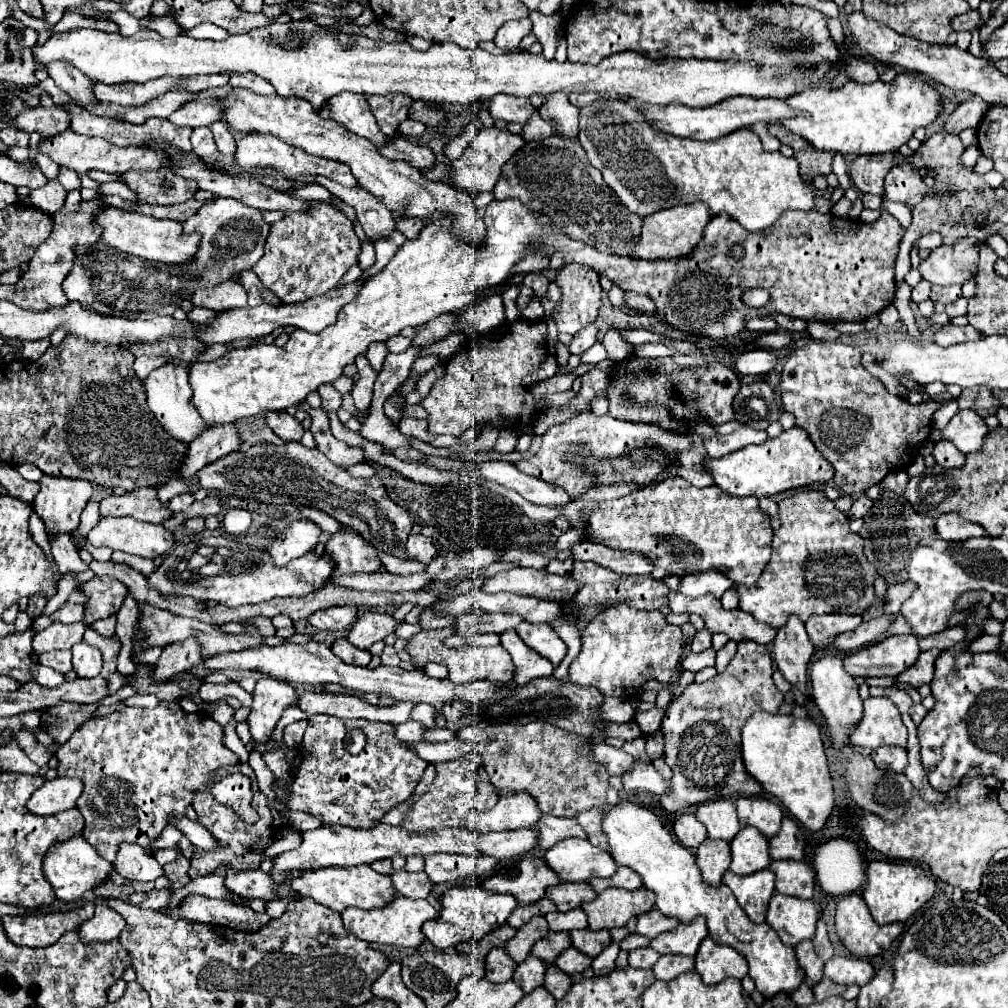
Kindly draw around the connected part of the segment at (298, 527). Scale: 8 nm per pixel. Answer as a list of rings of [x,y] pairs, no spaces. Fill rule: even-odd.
[[[308,520],[290,524],[270,546],[270,556],[276,566],[286,566],[290,560],[300,558],[314,550],[320,542],[320,526]]]

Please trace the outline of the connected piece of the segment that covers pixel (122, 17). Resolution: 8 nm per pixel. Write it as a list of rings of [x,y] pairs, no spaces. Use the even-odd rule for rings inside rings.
[[[94,12],[94,16],[92,18],[98,18],[98,16],[106,16],[106,18],[110,18],[112,22],[116,22],[118,26],[120,26],[120,32],[122,34],[132,34],[132,32],[138,32],[141,29],[141,24],[138,22],[138,18],[134,18],[132,14],[128,14],[128,12]]]

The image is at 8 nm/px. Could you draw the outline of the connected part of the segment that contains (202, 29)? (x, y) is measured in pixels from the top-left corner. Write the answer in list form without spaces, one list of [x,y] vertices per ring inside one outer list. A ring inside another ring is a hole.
[[[209,22],[199,24],[191,30],[187,30],[187,35],[197,39],[212,39],[216,41],[222,41],[229,37],[226,30]]]

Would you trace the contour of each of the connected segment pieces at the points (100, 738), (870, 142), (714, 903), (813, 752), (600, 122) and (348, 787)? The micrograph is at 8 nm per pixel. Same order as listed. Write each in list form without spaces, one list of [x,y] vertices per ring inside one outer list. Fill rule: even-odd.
[[[160,704],[156,708],[124,708],[110,716],[96,716],[84,722],[76,734],[58,748],[58,776],[76,776],[84,782],[84,792],[76,802],[76,808],[84,816],[84,838],[108,860],[114,862],[120,844],[140,844],[150,852],[150,844],[160,836],[170,818],[184,818],[186,808],[198,788],[210,788],[218,802],[232,806],[246,822],[256,822],[258,814],[252,810],[251,781],[241,774],[224,776],[212,782],[216,770],[238,764],[238,756],[222,744],[224,728],[206,712],[188,714],[178,704]]]
[[[898,74],[894,82],[870,82],[858,84],[848,82],[840,90],[812,88],[786,98],[784,102],[806,112],[804,116],[784,118],[780,126],[792,134],[808,140],[816,150],[838,152],[838,154],[884,154],[896,152],[906,144],[918,126],[926,126],[936,120],[940,106],[940,94],[924,80],[912,74]]]
[[[634,802],[606,806],[602,814],[602,830],[608,838],[608,850],[614,862],[632,868],[642,878],[642,884],[656,894],[656,910],[668,918],[680,920],[682,924],[688,924],[694,916],[702,914],[710,936],[720,944],[732,946],[748,960],[750,978],[762,996],[770,998],[778,992],[792,992],[802,984],[804,972],[798,968],[794,948],[782,944],[776,930],[766,922],[754,924],[744,914],[728,886],[722,884],[712,888],[706,884],[696,864],[696,856],[662,826],[656,814]]]
[[[754,712],[746,724],[742,726],[742,760],[750,776],[754,776],[762,788],[776,796],[786,810],[800,820],[808,830],[820,830],[834,808],[834,790],[828,772],[828,760],[824,752],[824,744],[820,738],[820,728],[810,718],[794,718],[792,714],[768,714]]]
[[[596,100],[594,104],[580,110],[580,132],[578,140],[586,150],[588,160],[604,176],[604,182],[616,192],[620,202],[638,216],[650,216],[652,212],[704,202],[712,216],[726,212],[732,220],[750,232],[770,228],[784,212],[816,208],[814,190],[800,178],[798,162],[786,158],[780,152],[766,152],[760,138],[750,128],[740,128],[724,138],[712,142],[696,142],[688,138],[676,138],[672,134],[656,134],[650,126],[644,126],[644,118],[636,114],[636,108],[618,100]]]
[[[322,714],[310,720],[308,730],[304,734],[304,740],[298,748],[300,752],[300,766],[296,770],[292,770],[292,774],[288,776],[286,784],[282,786],[288,792],[286,798],[286,808],[290,812],[308,812],[312,816],[316,816],[324,826],[334,826],[334,824],[342,824],[342,826],[350,826],[350,828],[374,828],[386,814],[388,810],[392,810],[398,802],[406,800],[420,776],[424,774],[424,768],[428,766],[428,762],[424,762],[414,748],[410,748],[406,742],[396,738],[396,726],[388,724],[388,722],[370,722],[370,720],[342,720],[338,716],[330,716],[330,714]],[[352,728],[362,728],[368,742],[366,748],[362,750],[362,754],[352,756],[344,750],[344,732],[350,732]]]

